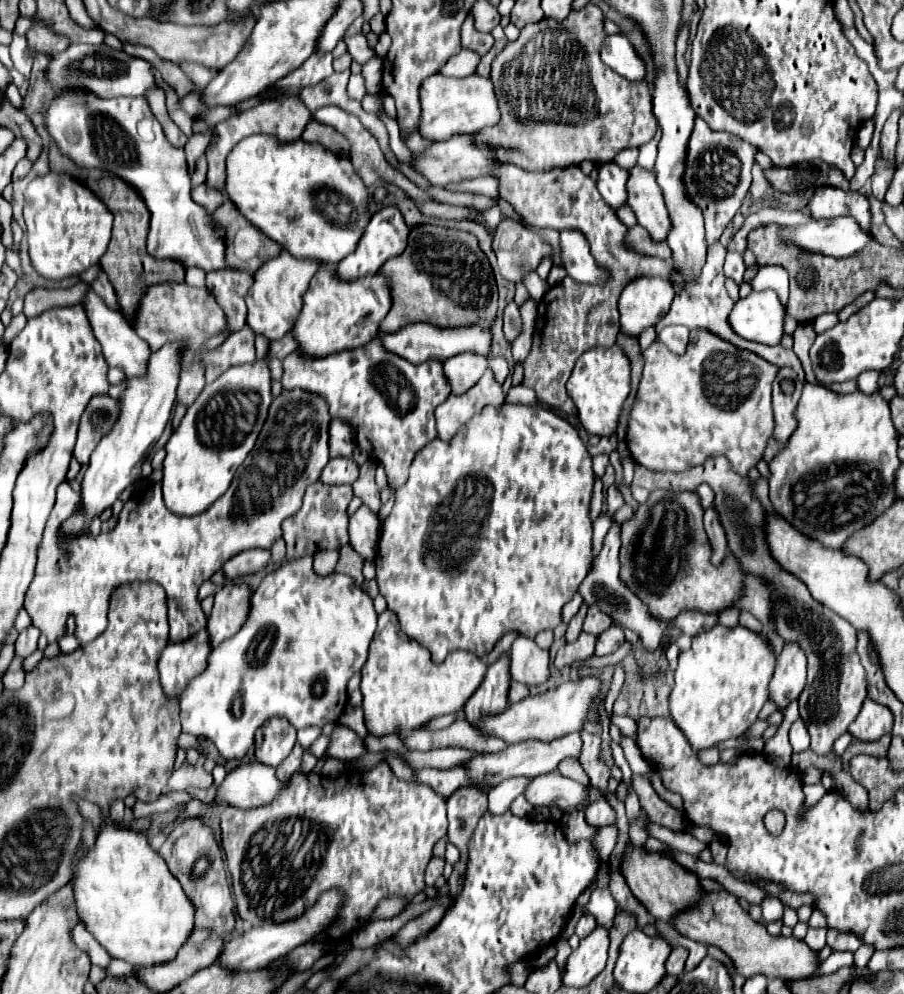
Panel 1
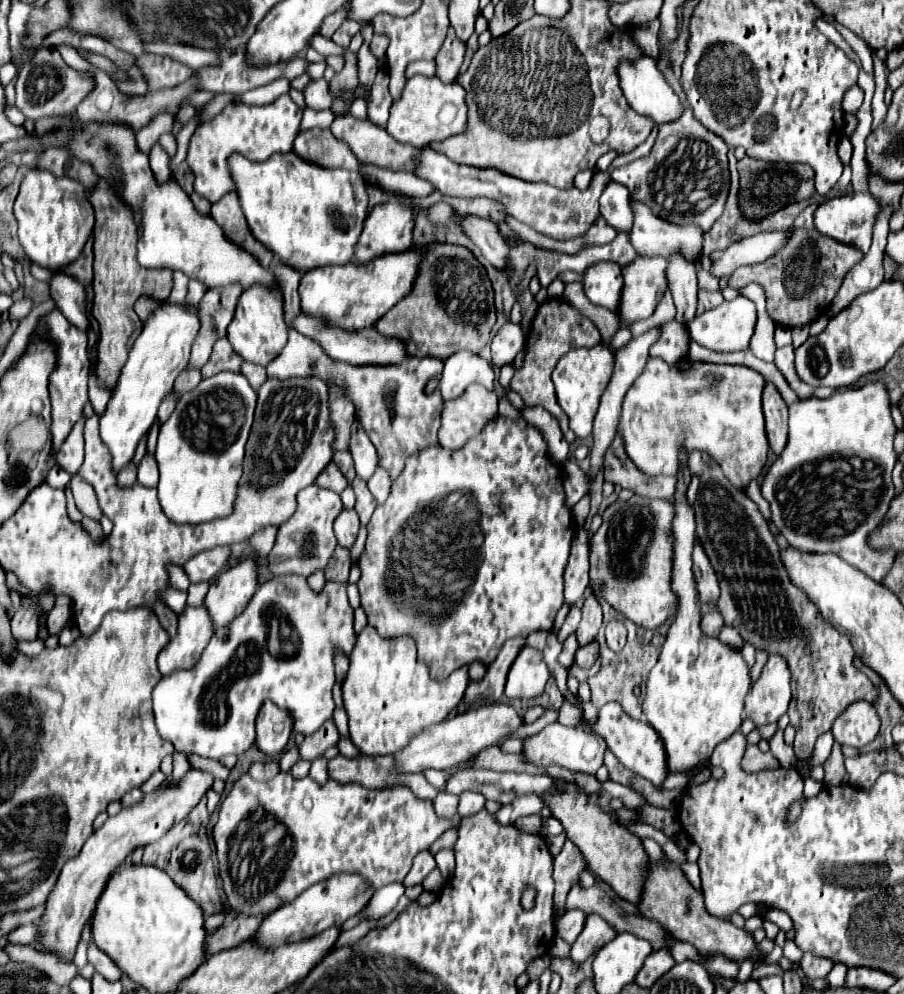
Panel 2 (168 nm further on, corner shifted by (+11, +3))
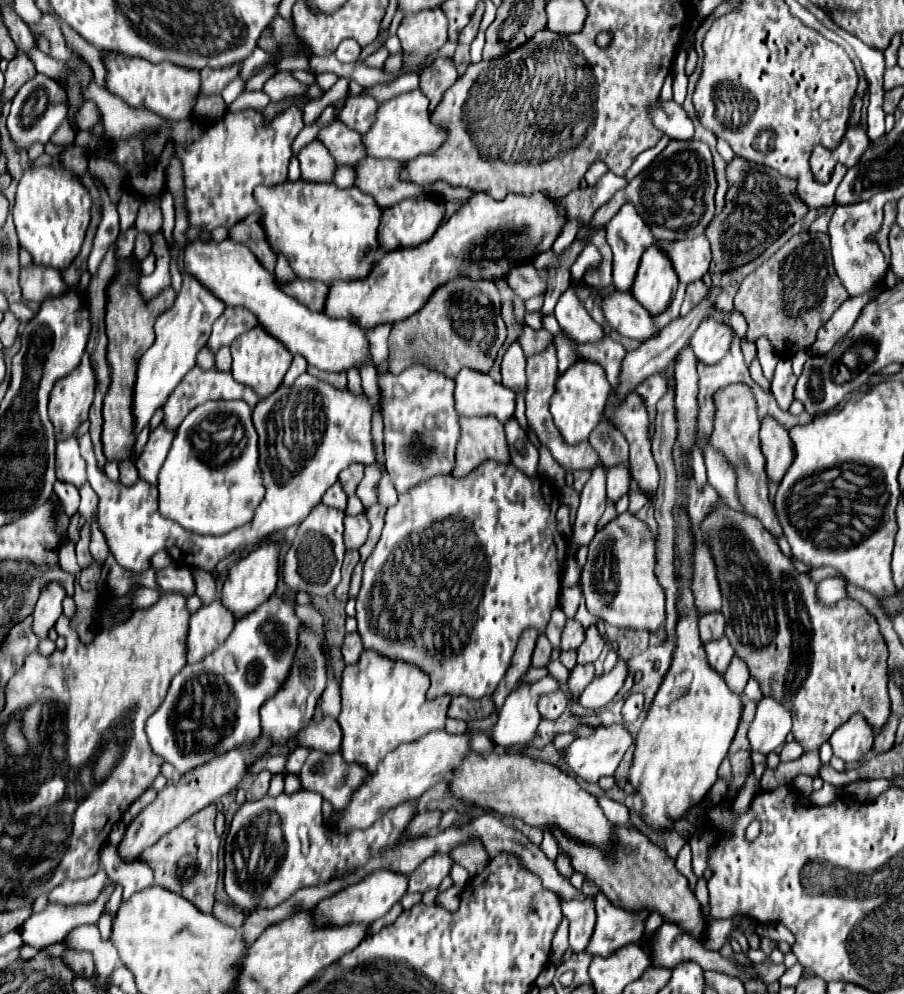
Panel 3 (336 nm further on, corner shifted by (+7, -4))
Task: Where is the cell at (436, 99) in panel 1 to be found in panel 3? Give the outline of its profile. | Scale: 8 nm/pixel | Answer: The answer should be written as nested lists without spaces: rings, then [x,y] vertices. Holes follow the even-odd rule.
[[[414,89],[410,93],[402,93],[388,103],[382,103],[376,113],[376,121],[372,129],[362,137],[368,155],[378,159],[400,159],[400,161],[412,161],[414,157],[422,153],[434,153],[444,141],[446,141],[446,127],[432,121],[428,97]]]

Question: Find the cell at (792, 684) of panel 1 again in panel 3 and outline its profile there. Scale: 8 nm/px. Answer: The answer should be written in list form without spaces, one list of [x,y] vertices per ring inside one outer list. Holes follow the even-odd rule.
[[[762,697],[748,729],[752,751],[770,753],[782,745],[792,729],[792,713],[774,697]]]

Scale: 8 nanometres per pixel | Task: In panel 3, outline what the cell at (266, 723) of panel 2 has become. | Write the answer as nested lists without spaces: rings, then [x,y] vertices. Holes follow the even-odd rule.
[[[306,627],[300,635],[300,649],[296,651],[290,677],[286,679],[282,689],[272,699],[268,699],[260,709],[262,735],[276,745],[294,739],[296,733],[300,733],[300,729],[304,729],[312,721],[316,707],[314,703],[322,695],[324,687],[326,687],[326,669],[324,669],[324,657],[320,653],[320,637]]]

